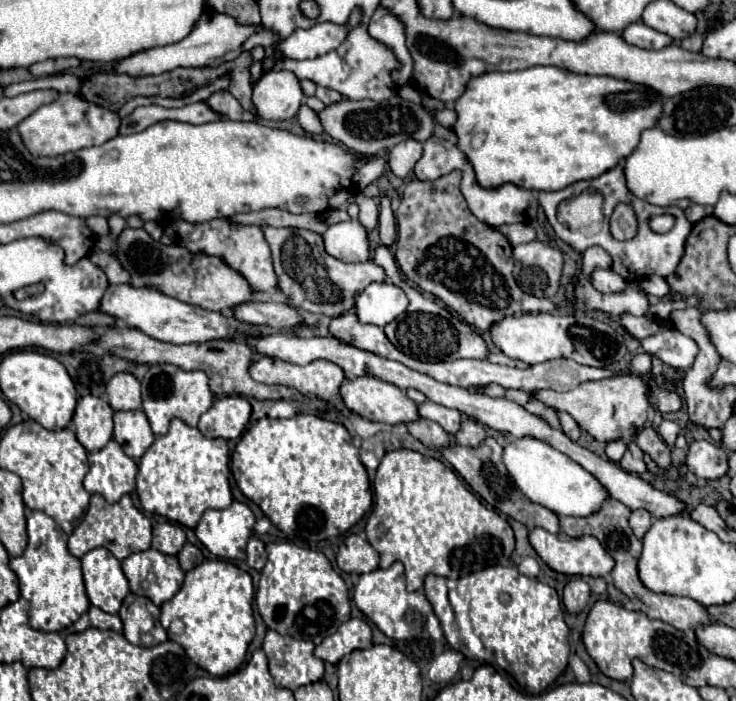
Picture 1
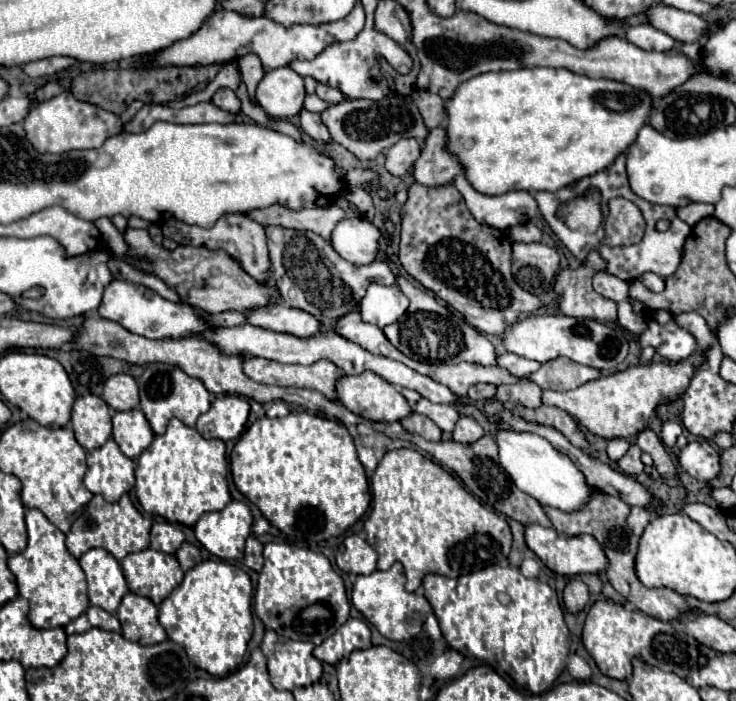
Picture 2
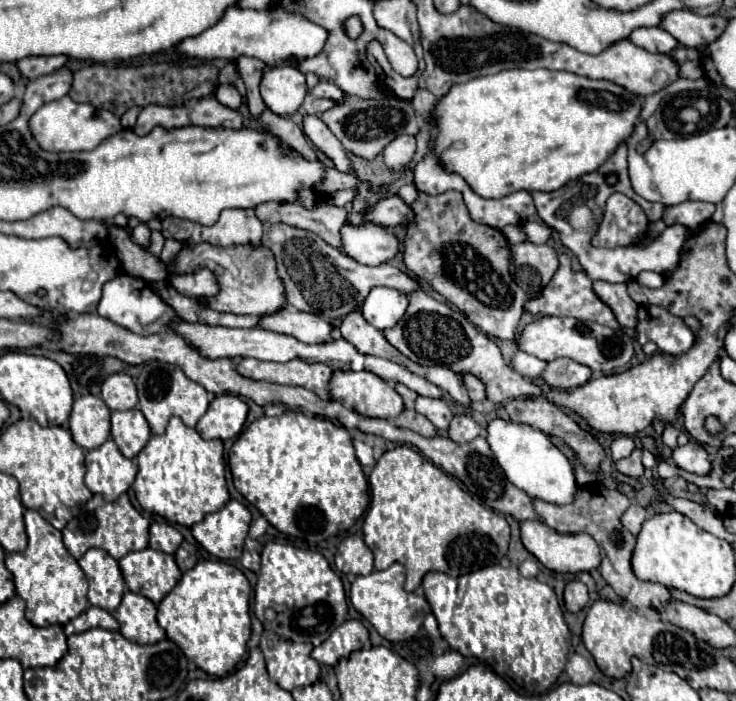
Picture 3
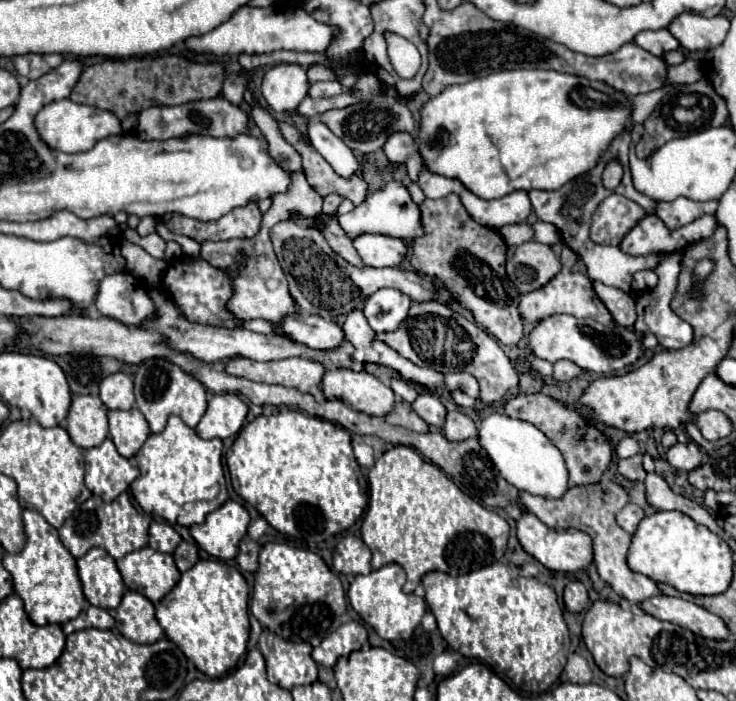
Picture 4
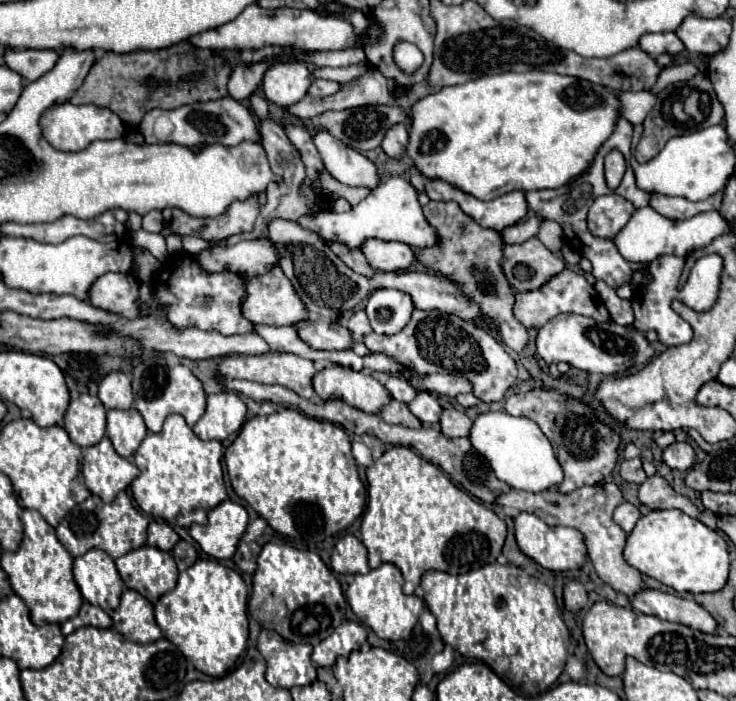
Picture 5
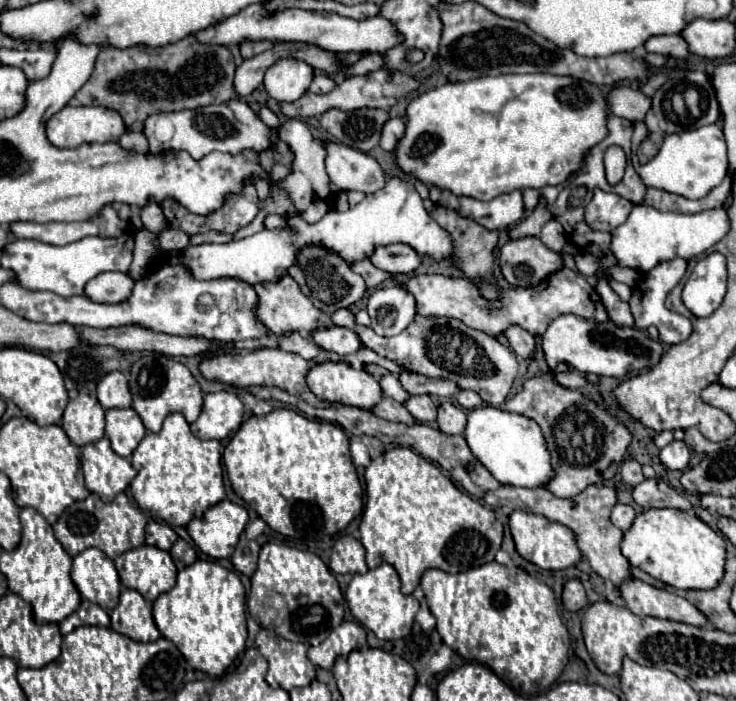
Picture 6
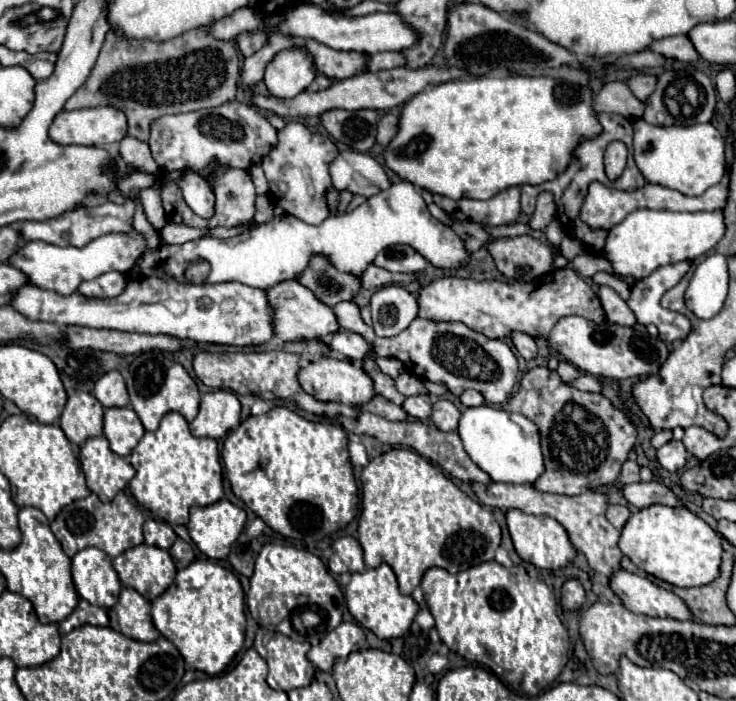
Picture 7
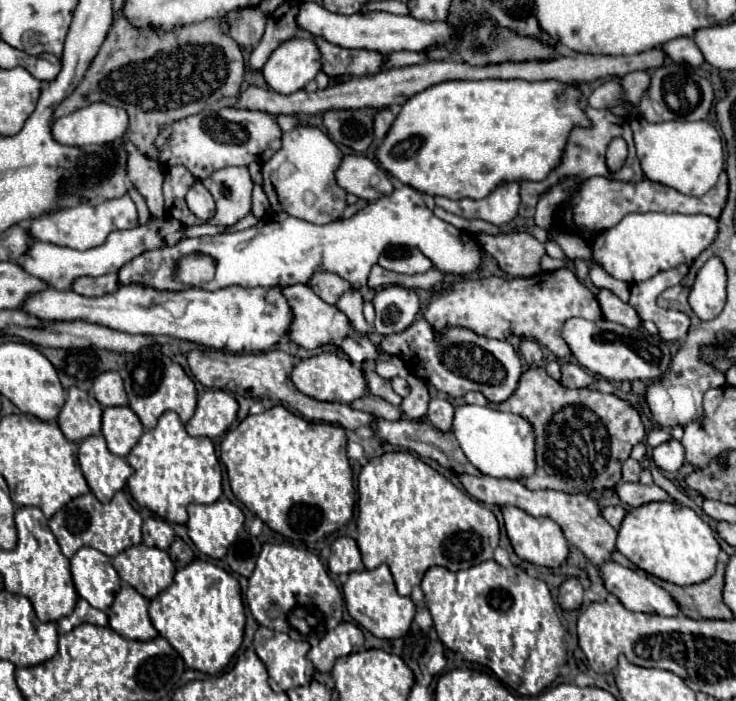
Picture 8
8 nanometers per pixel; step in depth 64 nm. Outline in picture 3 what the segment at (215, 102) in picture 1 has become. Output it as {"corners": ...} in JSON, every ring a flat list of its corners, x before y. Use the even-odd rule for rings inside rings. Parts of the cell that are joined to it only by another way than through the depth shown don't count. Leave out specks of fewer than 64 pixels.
{"corners":[[220,84,214,96,228,108,238,108,242,104,242,96,238,94,238,90,232,84]]}

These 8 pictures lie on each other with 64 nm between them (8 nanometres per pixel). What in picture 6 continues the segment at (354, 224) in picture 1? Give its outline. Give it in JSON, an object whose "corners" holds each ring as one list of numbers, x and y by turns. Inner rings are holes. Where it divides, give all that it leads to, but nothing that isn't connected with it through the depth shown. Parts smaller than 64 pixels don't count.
{"corners":[[408,244,380,246,380,248,376,248,370,262,376,268,386,270,390,274,414,274,416,268,422,264,416,250,412,250]]}

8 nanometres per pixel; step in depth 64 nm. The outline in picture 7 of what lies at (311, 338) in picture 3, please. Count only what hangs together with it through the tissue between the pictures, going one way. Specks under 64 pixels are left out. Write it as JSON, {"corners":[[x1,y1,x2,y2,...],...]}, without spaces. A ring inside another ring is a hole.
{"corners":[[350,330,336,332,332,336,332,340,328,340,328,346,334,352,350,358,352,362,360,362,366,356,370,356,370,352,372,352,372,346,368,346,368,342,364,342,364,338,360,334,354,334]]}

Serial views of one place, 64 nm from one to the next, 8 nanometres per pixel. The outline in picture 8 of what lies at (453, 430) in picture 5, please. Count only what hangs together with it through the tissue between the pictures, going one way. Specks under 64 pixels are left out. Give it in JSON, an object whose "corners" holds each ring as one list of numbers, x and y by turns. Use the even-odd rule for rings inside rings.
{"corners":[[432,398,428,406,428,420,438,428,438,430,450,430,452,428,452,416,454,416,454,406,444,400,444,398]]}

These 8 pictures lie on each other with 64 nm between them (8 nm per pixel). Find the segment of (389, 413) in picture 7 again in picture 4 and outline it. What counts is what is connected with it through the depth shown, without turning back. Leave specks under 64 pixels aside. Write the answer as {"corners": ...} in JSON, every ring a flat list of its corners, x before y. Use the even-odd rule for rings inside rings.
{"corners":[[396,402,394,410,390,414,386,414,384,418,388,424,396,424,396,426,402,426,402,428,408,428,414,432,428,432,430,430,430,426,406,402]]}

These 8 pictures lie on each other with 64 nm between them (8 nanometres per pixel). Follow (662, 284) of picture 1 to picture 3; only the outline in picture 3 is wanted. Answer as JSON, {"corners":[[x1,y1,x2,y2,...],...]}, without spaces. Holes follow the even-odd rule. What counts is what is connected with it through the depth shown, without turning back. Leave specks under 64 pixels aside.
{"corners":[[644,272,636,276,636,282,640,282,646,288,660,288,662,286,662,276,660,274,652,274,652,272]]}

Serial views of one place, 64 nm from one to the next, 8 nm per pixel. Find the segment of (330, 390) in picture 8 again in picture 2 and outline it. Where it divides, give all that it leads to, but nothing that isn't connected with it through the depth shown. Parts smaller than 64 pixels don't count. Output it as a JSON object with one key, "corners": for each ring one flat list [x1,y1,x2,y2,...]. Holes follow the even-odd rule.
{"corners":[[372,372,354,374,354,376,340,376,336,382,336,396,350,412,354,412,366,420,396,422,396,420,412,414,406,398,390,382,386,382,384,378,380,378,378,374,372,374]]}

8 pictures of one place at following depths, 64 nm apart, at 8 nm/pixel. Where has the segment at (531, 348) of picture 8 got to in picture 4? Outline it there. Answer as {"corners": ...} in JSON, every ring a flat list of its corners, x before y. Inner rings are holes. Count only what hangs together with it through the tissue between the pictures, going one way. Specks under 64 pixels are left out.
{"corners":[[450,194,440,200,424,200,420,204,424,236,414,240,410,262,418,272,442,280,458,304,470,310,476,322,494,334,504,346,518,346,524,336,522,318,518,314,520,294,506,276,506,242,498,230,480,226,464,210,460,198]]}

